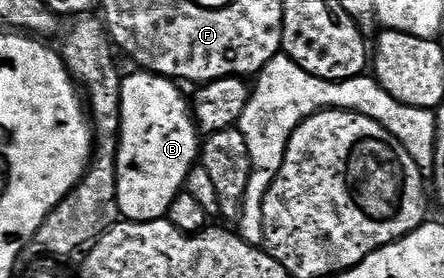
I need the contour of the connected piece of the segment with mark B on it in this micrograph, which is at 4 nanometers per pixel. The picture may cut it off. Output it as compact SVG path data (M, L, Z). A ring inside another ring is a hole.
M144 69L134 70L134 75L126 74L121 80L121 137L117 141L117 196L119 197L119 209L121 210L121 219L130 223L150 223L156 219L163 219L168 216L171 209L171 201L175 201L177 195L185 191L185 178L191 173L193 167L198 166L199 152L203 142L199 134L199 128L191 114L191 103L180 91L178 84L174 80L163 76L155 75L152 71Z

